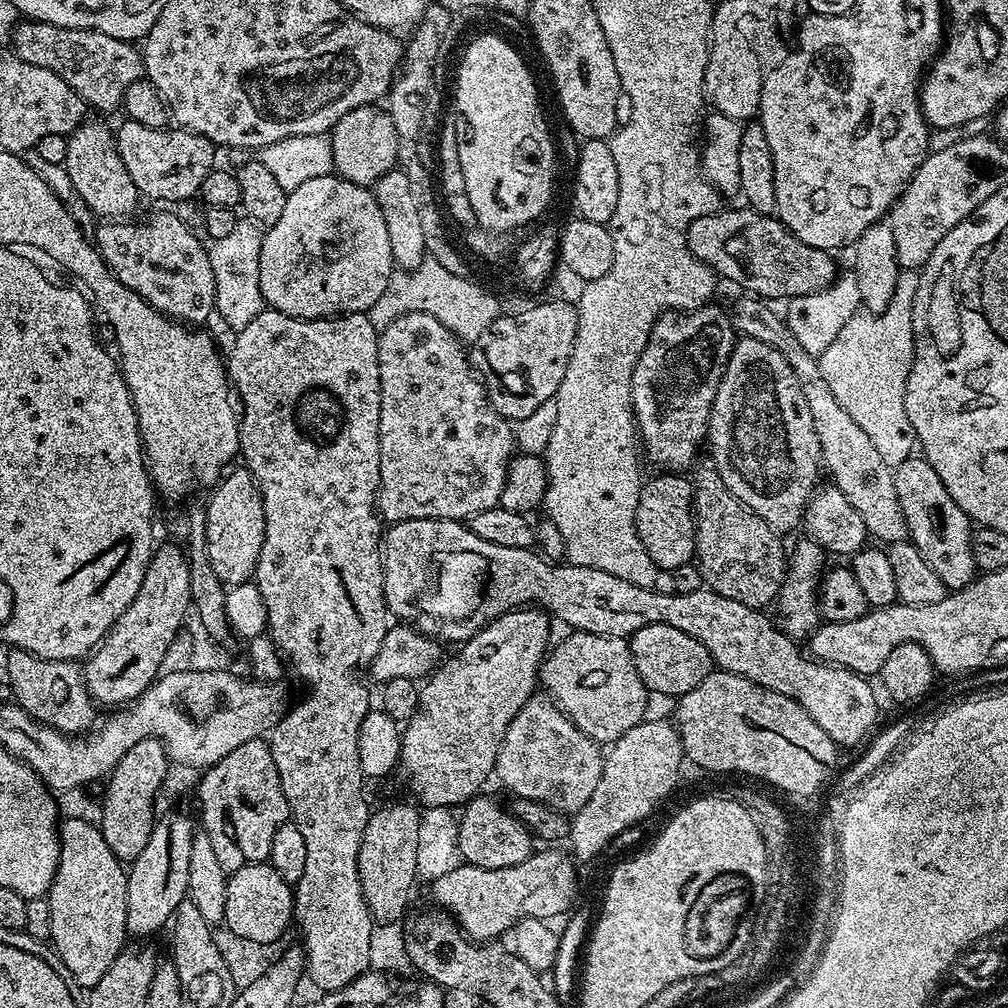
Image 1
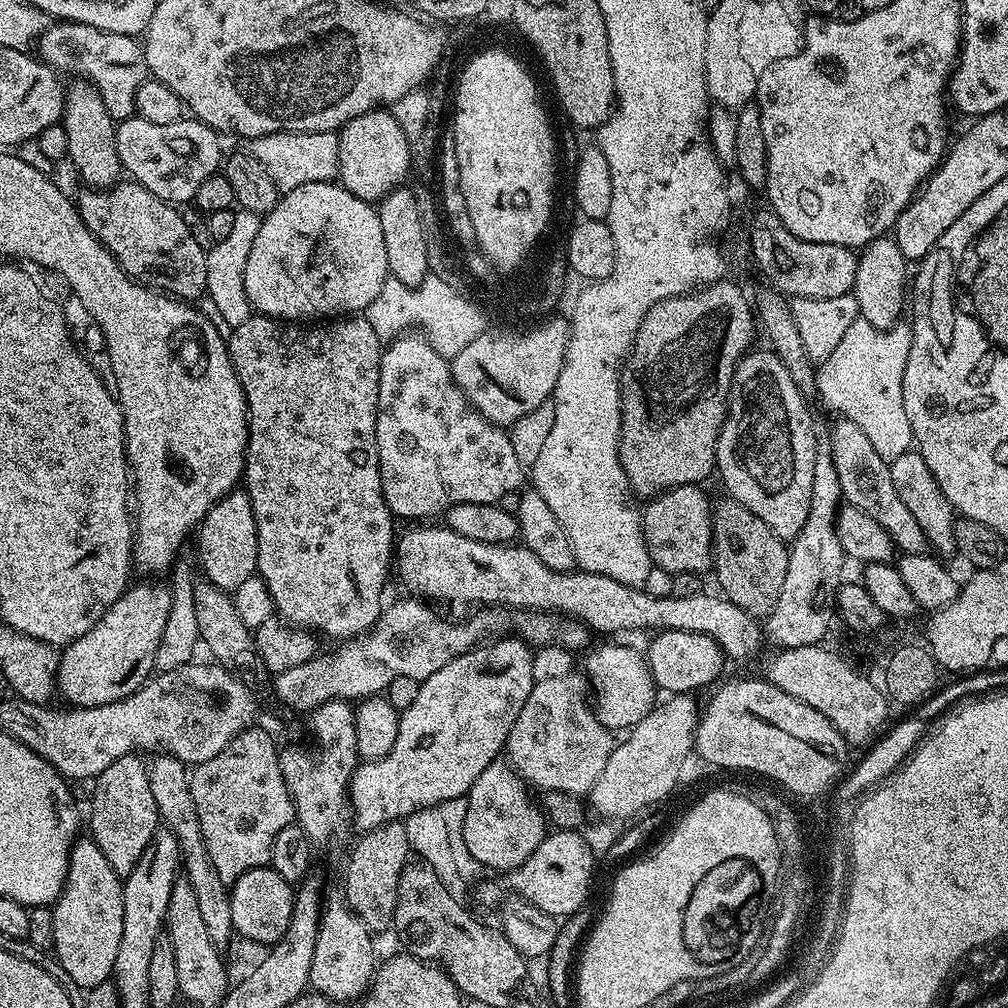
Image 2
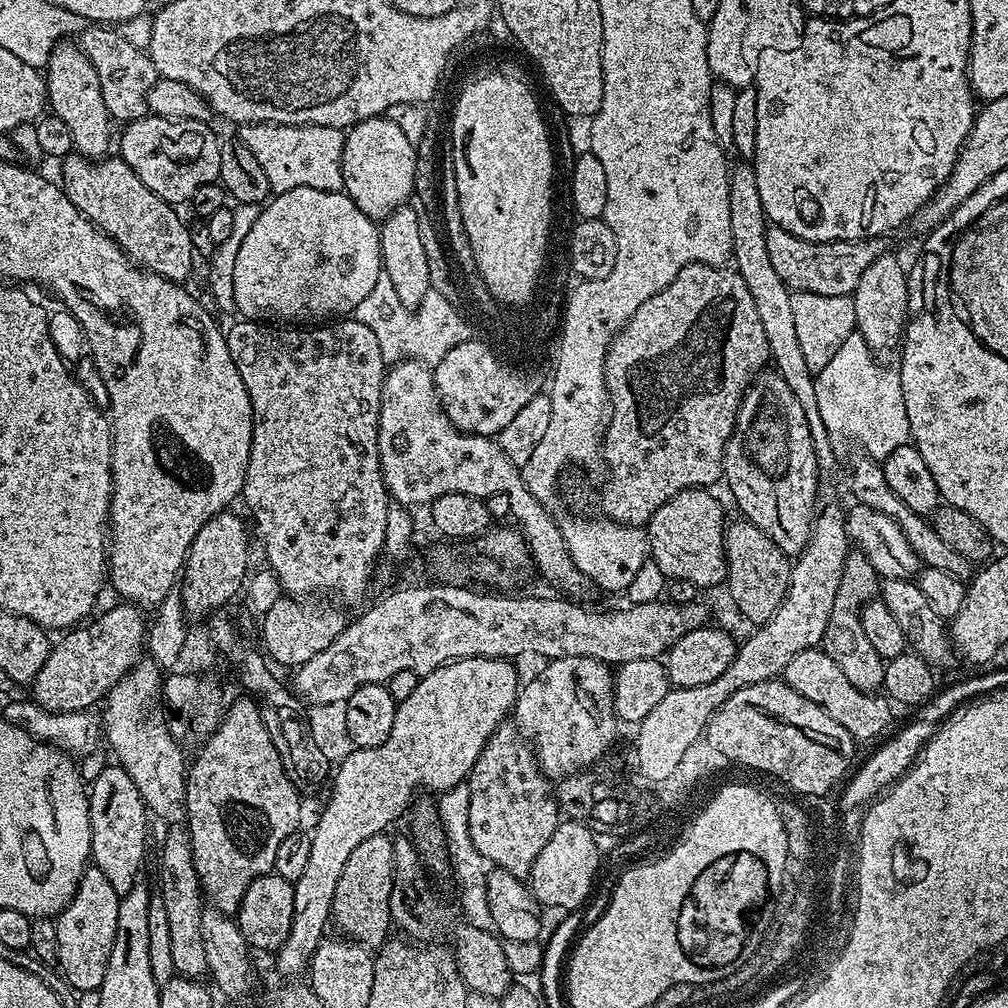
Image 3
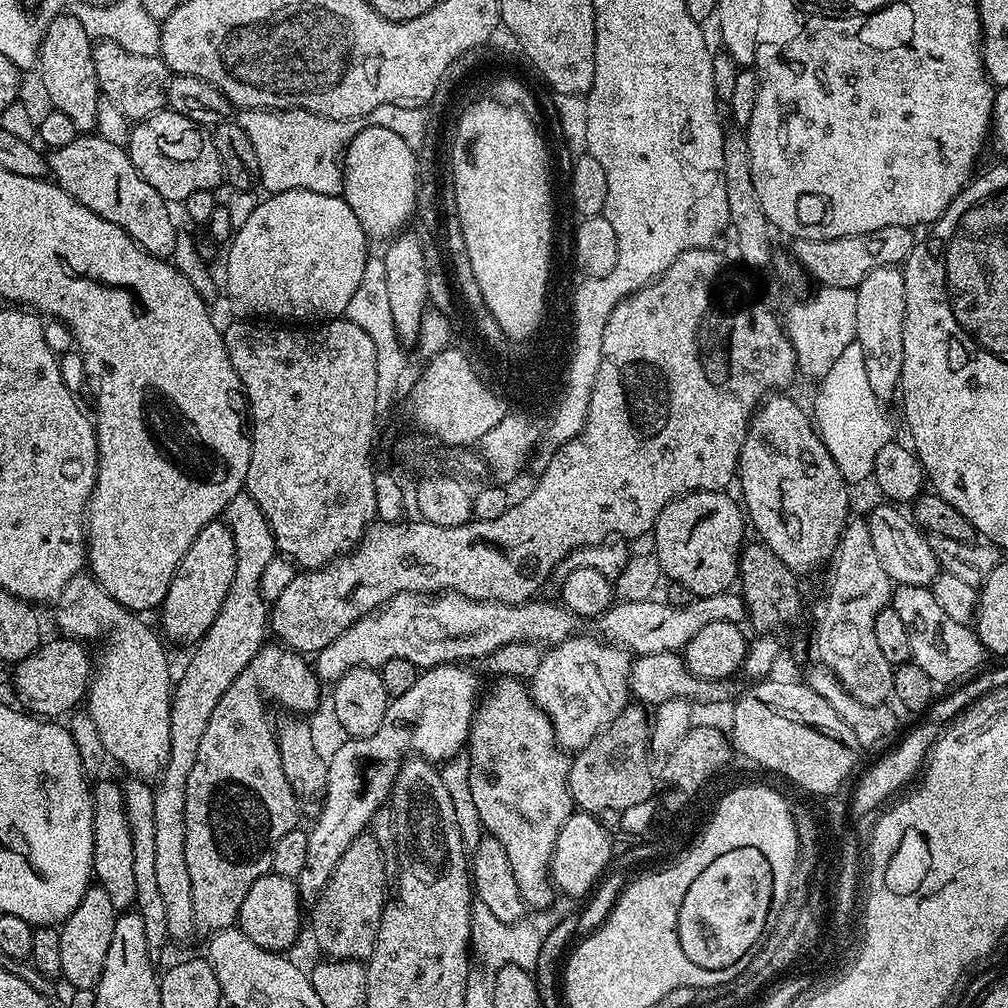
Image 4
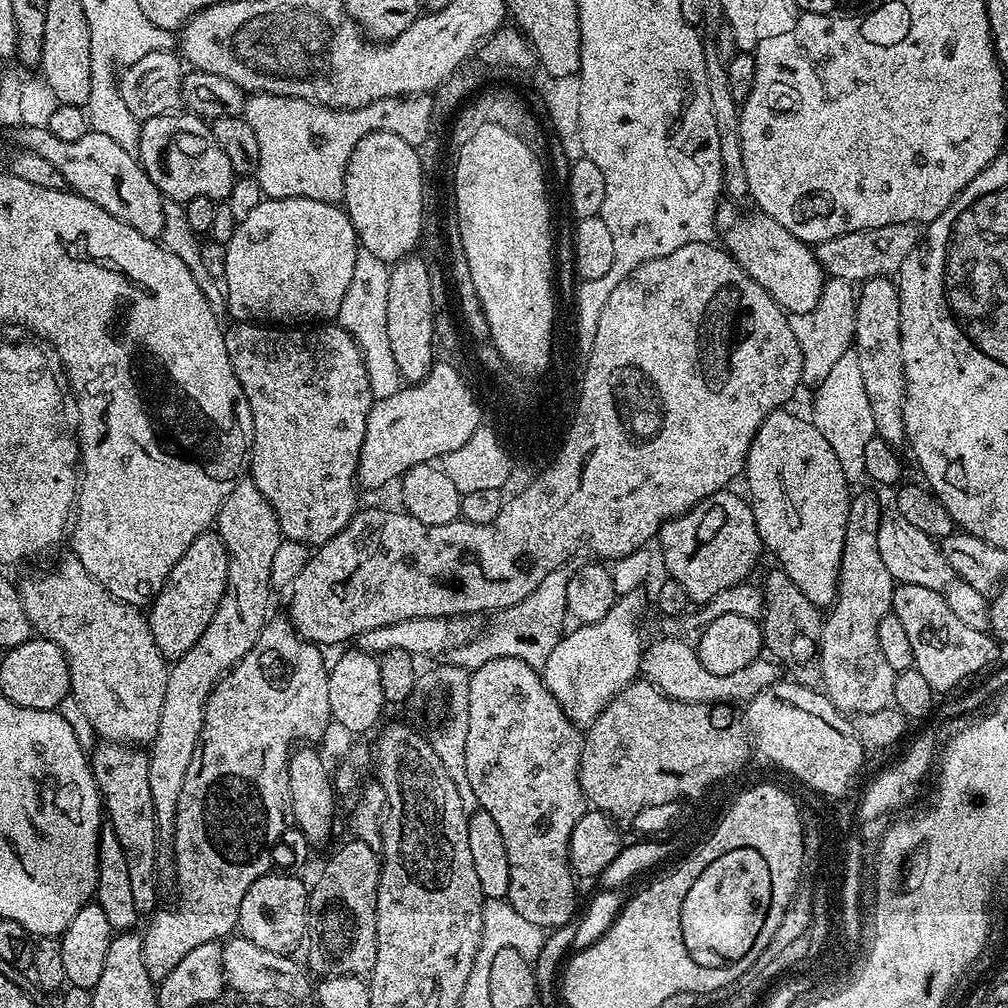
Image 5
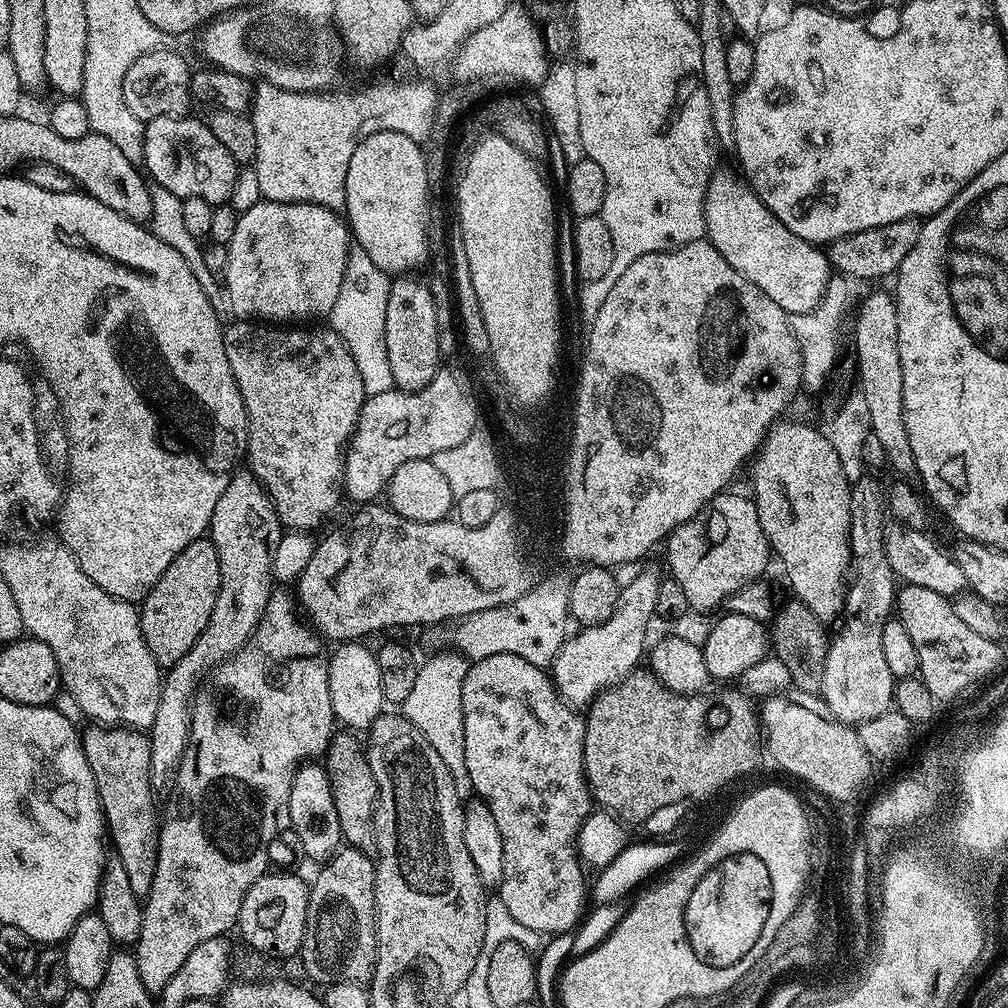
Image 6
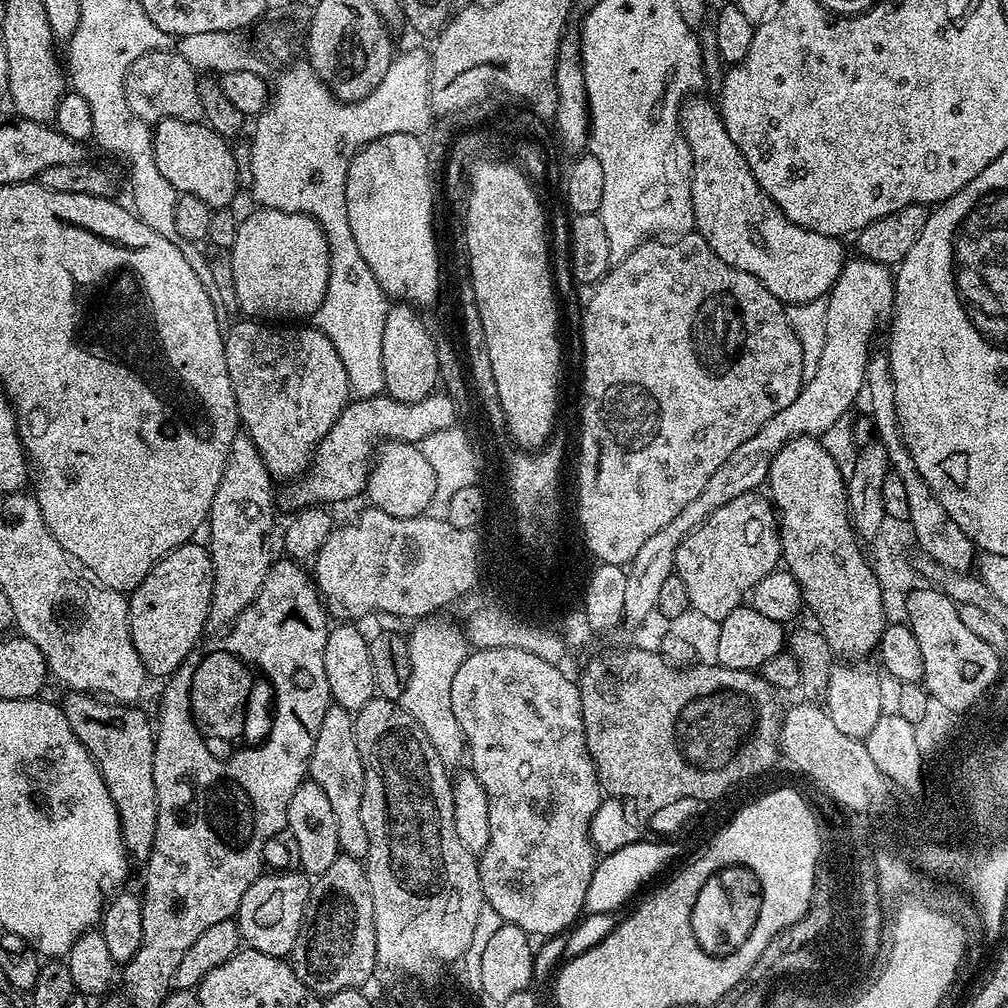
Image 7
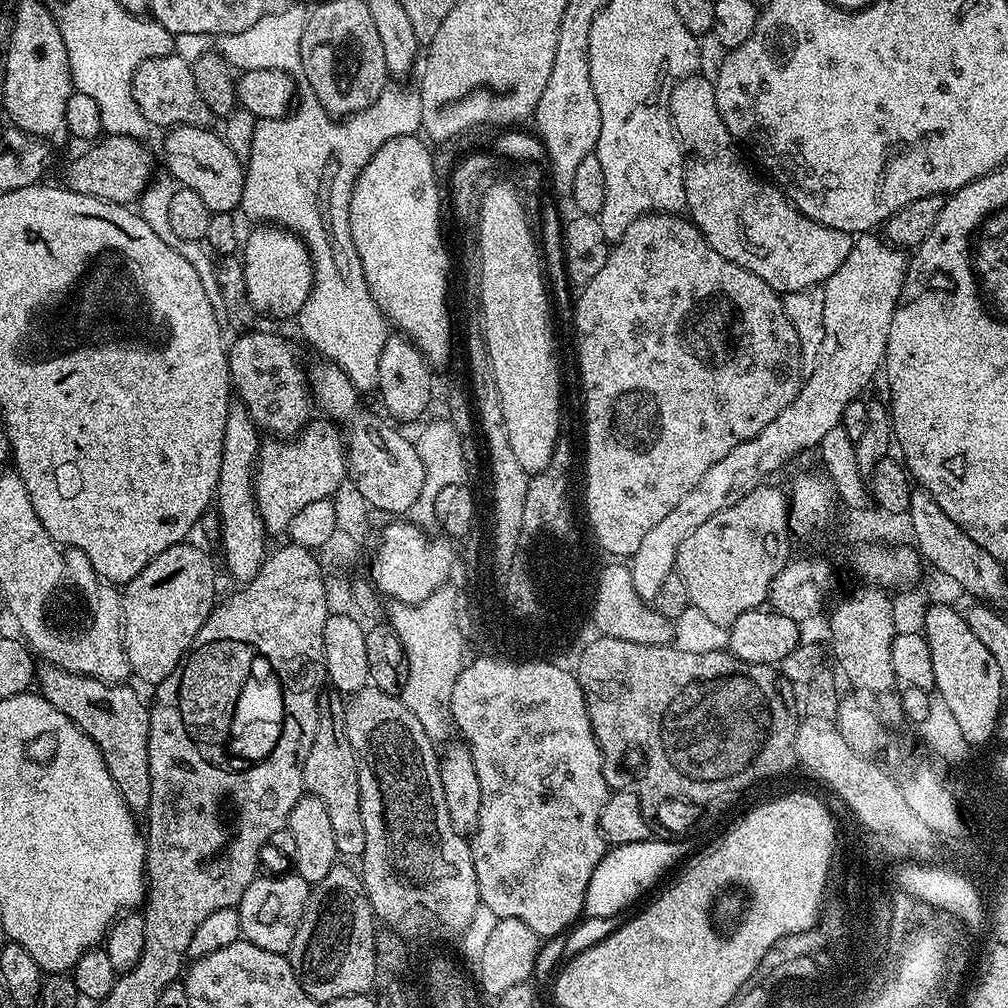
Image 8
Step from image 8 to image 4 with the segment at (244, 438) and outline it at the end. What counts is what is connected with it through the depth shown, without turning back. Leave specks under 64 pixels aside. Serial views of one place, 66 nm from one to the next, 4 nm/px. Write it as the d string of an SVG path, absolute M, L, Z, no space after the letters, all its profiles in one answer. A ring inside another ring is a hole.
M247 494L236 496L222 513L223 523L228 525L230 534L234 538L234 554L236 555L236 569L234 582L230 582L230 590L222 602L222 610L218 610L218 618L210 626L210 630L195 645L192 661L184 673L179 673L174 684L172 707L170 708L170 754L168 764L158 777L158 785L152 793L154 798L154 847L157 856L154 858L158 891L166 906L166 926L168 935L173 941L184 940L191 934L192 928L197 927L194 918L194 894L190 891L190 870L186 867L186 798L184 787L190 778L190 770L194 770L194 762L198 758L198 745L202 742L202 734L206 734L206 726L210 722L210 714L214 714L214 706L218 706L218 698L230 690L230 682L242 674L244 667L259 654L266 643L270 632L270 604L260 592L262 574L272 559L278 556L276 539L254 498Z

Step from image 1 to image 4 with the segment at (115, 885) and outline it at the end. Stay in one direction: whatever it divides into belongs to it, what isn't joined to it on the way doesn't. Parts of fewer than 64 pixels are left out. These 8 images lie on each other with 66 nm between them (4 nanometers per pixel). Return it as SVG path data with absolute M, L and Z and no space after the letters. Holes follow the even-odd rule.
M89 886L82 902L70 913L60 928L60 949L62 950L62 970L60 976L73 989L95 989L106 962L106 950L110 950L110 938L114 938L114 922L118 911L110 904L106 890L99 886Z

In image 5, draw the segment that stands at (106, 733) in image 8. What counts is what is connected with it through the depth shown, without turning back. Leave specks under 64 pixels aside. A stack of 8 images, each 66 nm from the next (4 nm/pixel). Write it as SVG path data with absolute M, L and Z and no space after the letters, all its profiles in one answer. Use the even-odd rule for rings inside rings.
M104 740L96 749L91 749L90 763L96 785L102 797L102 808L107 823L121 843L126 856L127 873L130 874L131 895L140 914L156 911L156 859L160 856L162 837L156 828L154 797L150 794L150 770L147 751L130 744L117 744Z

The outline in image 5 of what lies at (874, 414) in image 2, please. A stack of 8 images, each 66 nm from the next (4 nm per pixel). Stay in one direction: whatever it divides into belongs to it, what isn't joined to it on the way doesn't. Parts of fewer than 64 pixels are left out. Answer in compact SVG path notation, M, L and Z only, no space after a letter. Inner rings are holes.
M849 350L838 358L838 363L830 369L830 374L815 389L816 397L812 400L810 419L813 426L830 442L830 450L842 466L842 474L849 482L865 479L866 444L876 435L874 414L870 414L870 398L862 386L862 373L858 370L858 354Z

